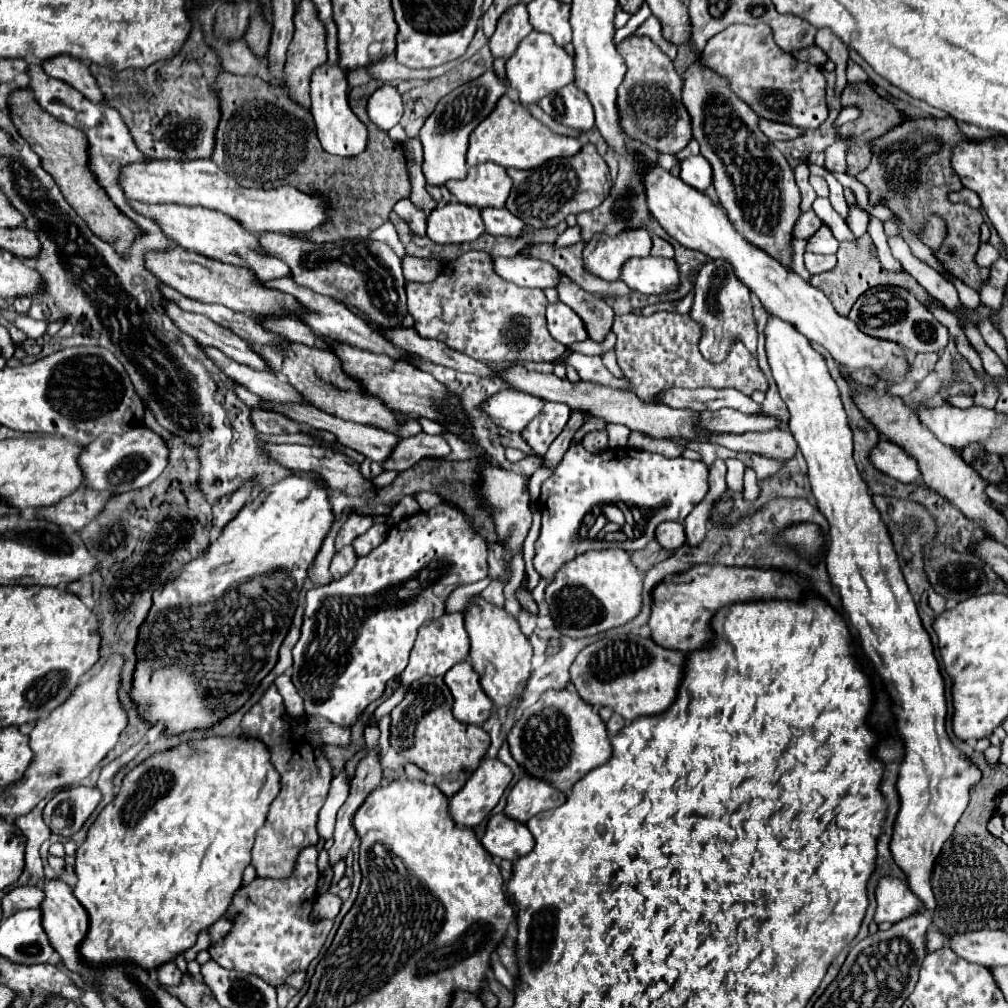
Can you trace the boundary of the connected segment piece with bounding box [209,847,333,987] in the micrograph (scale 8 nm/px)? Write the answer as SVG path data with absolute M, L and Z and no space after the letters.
M305 847L295 861L295 873L287 879L257 879L237 889L225 917L231 919L233 927L225 939L209 947L211 957L225 969L253 973L267 983L279 987L293 971L307 971L309 963L317 957L323 947L333 921L311 919L313 901L317 897L319 869L317 869L317 847Z

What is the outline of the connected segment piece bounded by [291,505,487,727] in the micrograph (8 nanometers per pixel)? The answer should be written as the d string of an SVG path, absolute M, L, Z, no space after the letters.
M439 505L435 509L429 509L429 511L419 511L403 521L399 521L397 525L393 525L387 533L387 539L377 547L373 549L369 555L365 557L357 557L357 563L355 567L343 577L343 579L337 579L337 581L331 581L329 585L323 585L323 587L317 587L317 589L311 589L307 593L307 607L305 607L305 615L303 615L303 627L301 627L301 637L293 649L293 685L297 687L297 693L303 697L305 701L305 713L309 717L323 717L335 725L343 725L343 727L349 727L351 723L357 721L357 717L363 713L363 709L377 701L387 685L389 679L393 677L399 677L403 673L403 669L407 667L407 661L409 661L409 653L411 653L411 647L415 643L415 637L417 637L417 629L427 621L427 619L437 619L441 615L445 615L445 601L447 597L451 595L451 591L459 585L467 585L467 583L475 583L479 579L485 579L487 577L487 539L475 531L473 527L473 521L461 511L461 509L453 509L453 507L447 507L447 505Z

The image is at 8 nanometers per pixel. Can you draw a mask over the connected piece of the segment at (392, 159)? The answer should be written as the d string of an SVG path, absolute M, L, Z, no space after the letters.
M221 73L215 83L215 91L221 99L221 123L219 123L219 131L217 131L215 153L211 159L219 165L219 169L233 175L237 179L237 183L243 187L275 189L281 185L293 185L301 191L311 191L311 189L321 191L329 199L331 211L329 211L329 219L327 219L325 227L321 225L319 229L315 229L315 233L311 231L311 235L309 235L311 241L337 241L337 239L367 237L373 229L377 229L379 225L389 221L389 213L391 213L393 205L399 199L409 197L409 193L411 193L401 145L395 145L387 137L385 131L375 129L375 125L371 125L367 119L367 111L365 111L367 99L371 97L371 93L375 89L379 89L383 85L385 85L385 81L373 79L365 85L353 87L349 91L349 105L351 105L353 113L365 123L367 133L369 133L369 143L367 143L367 151L363 151L363 155L357 155L353 159L339 159L339 157L333 157L323 151L323 147L315 135L315 123L313 123L311 113L305 111L303 107L295 105L287 97L285 89L273 89L265 81L261 81L257 75Z

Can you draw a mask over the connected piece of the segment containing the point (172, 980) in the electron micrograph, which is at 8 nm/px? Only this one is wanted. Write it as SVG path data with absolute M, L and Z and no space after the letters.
M167 961L157 969L157 981L161 985L177 985L181 981L181 975L183 973L179 971L179 967L173 961Z

